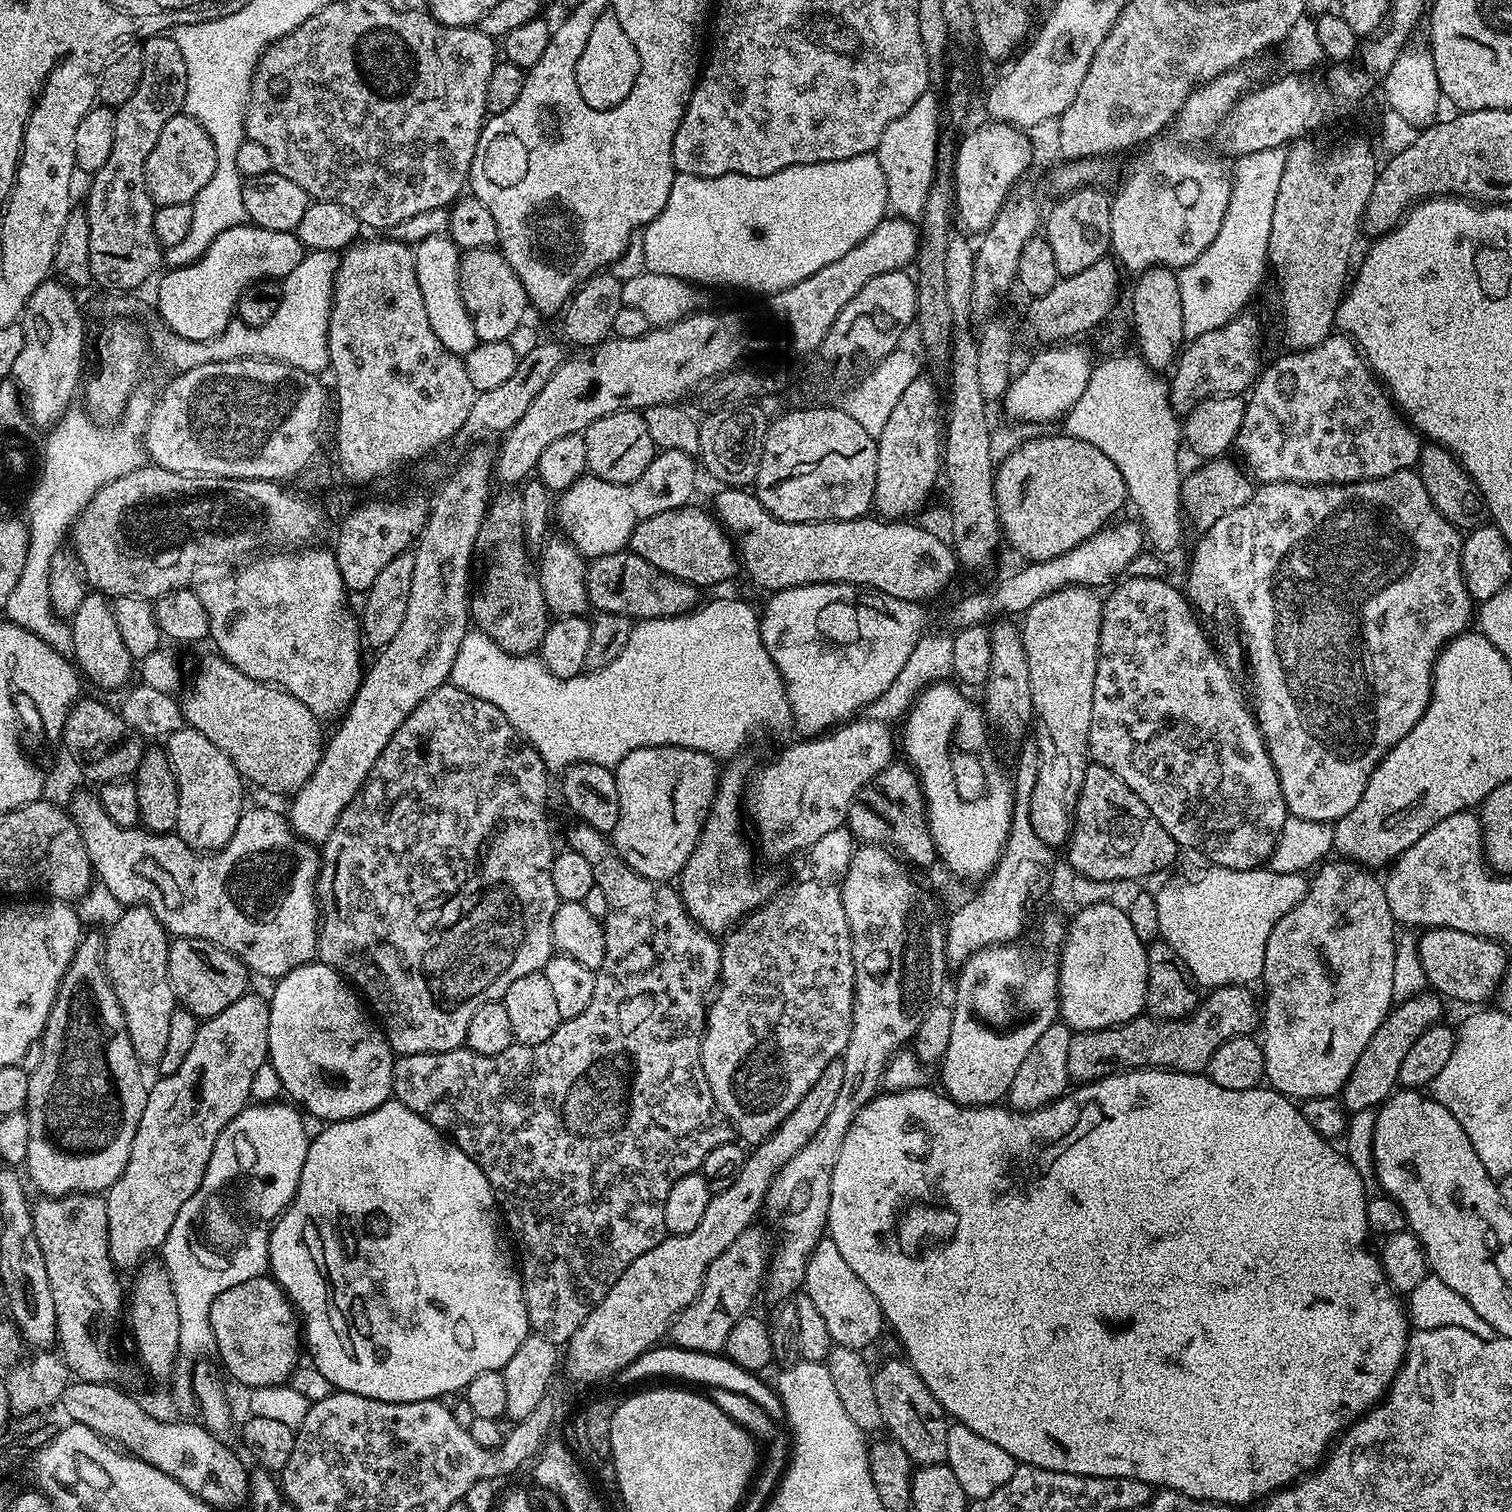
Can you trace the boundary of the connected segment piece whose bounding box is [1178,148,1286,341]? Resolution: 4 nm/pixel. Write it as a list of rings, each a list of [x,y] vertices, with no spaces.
[[[1284,148],[1258,150],[1258,154],[1239,157],[1235,164],[1230,202],[1218,236],[1193,264],[1178,272],[1185,341],[1210,334],[1210,330],[1218,330],[1218,326],[1226,326],[1226,322],[1236,319],[1248,306],[1248,299],[1255,294],[1264,272],[1266,276],[1270,222],[1274,219],[1278,182],[1282,182],[1282,170],[1286,166],[1286,151]]]

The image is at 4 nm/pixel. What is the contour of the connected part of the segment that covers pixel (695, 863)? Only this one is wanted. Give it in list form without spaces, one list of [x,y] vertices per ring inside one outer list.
[[[729,763],[725,767],[729,768],[719,773],[716,781],[716,796],[712,799],[708,818],[700,830],[700,841],[696,843],[696,849],[690,854],[678,877],[678,891],[692,920],[713,934],[727,933],[733,925],[744,920],[749,913],[755,912],[760,905],[767,904],[778,888],[774,877],[755,876],[752,873],[752,852],[744,841],[743,830],[740,829],[740,804],[742,808],[742,797],[746,792],[746,776],[744,780],[744,768],[736,763]]]

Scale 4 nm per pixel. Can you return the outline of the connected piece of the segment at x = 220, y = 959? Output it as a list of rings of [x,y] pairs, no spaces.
[[[177,936],[168,945],[168,981],[179,1007],[186,1008],[198,1018],[222,1014],[226,1006],[238,1002],[249,991],[248,968],[234,954],[202,938]]]

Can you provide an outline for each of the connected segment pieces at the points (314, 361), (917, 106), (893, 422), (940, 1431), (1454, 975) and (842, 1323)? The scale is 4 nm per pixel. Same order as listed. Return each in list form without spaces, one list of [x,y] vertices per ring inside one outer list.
[[[312,252],[282,281],[282,295],[274,316],[260,328],[251,328],[233,318],[214,341],[217,360],[259,358],[277,360],[298,370],[323,373],[328,362],[328,323],[332,309],[332,282],[336,278],[337,253]]]
[[[924,92],[902,118],[894,118],[894,122],[882,130],[882,138],[876,147],[882,174],[886,174],[886,194],[892,216],[919,218],[924,214],[926,198],[936,177],[936,141],[942,131],[942,104],[936,101],[934,92]]]
[[[921,374],[910,382],[908,389],[902,393],[902,399],[894,405],[894,411],[886,422],[882,434],[876,437],[876,499],[874,508],[884,518],[912,518],[916,511],[928,500],[936,479],[942,476],[942,396],[936,393],[936,384]]]
[[[899,1359],[886,1361],[880,1369],[877,1367],[872,1373],[874,1395],[878,1397],[878,1410],[882,1414],[884,1428],[887,1431],[892,1431],[889,1432],[891,1439],[897,1440],[902,1446],[902,1450],[906,1450],[906,1454],[912,1460],[913,1465],[943,1464],[948,1459],[946,1438],[948,1437],[948,1429],[950,1427],[950,1417],[945,1412],[944,1407],[938,1402],[938,1398],[934,1398],[934,1394],[930,1394],[926,1382],[922,1382],[922,1378],[913,1370],[907,1359]]]
[[[1429,928],[1421,931],[1416,941],[1416,949],[1418,950],[1418,958],[1422,962],[1422,970],[1426,970],[1429,985],[1441,997],[1447,998],[1449,1001],[1452,999],[1461,1000],[1464,1004],[1476,1004],[1472,1006],[1483,1005],[1480,1004],[1483,1000],[1491,1001],[1495,997],[1502,974],[1510,963],[1510,956],[1504,953],[1507,952],[1505,945],[1501,944],[1499,940],[1466,934],[1462,930],[1454,930],[1453,928]]]
[[[830,1238],[822,1239],[814,1246],[806,1266],[802,1292],[810,1298],[810,1302],[814,1302],[818,1314],[822,1314],[833,1345],[868,1350],[879,1338],[880,1331],[886,1328],[884,1311],[878,1306],[878,1298],[874,1298],[874,1294],[870,1294],[870,1286],[866,1286],[866,1282],[850,1270],[846,1258],[842,1258],[838,1246],[834,1246]]]

